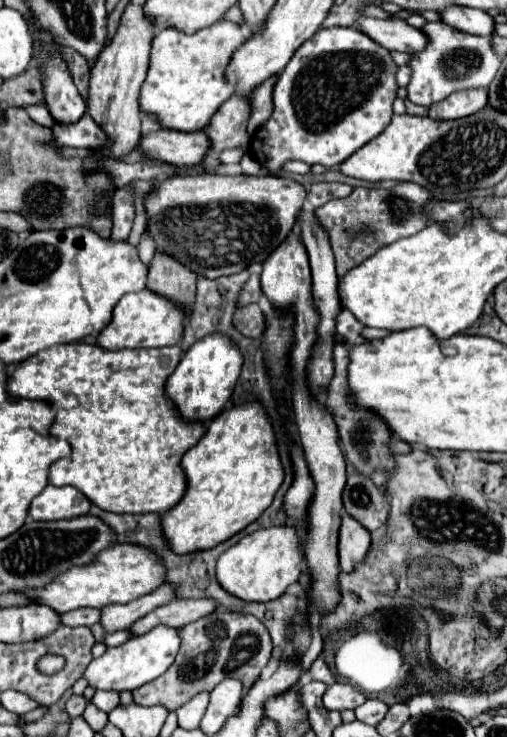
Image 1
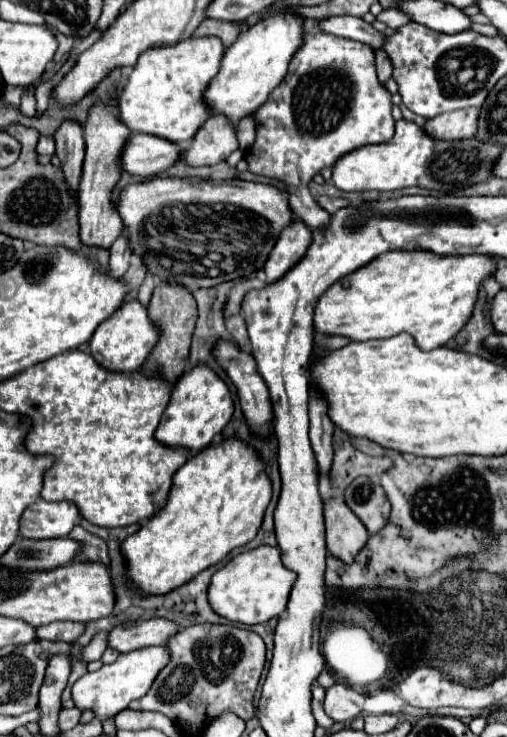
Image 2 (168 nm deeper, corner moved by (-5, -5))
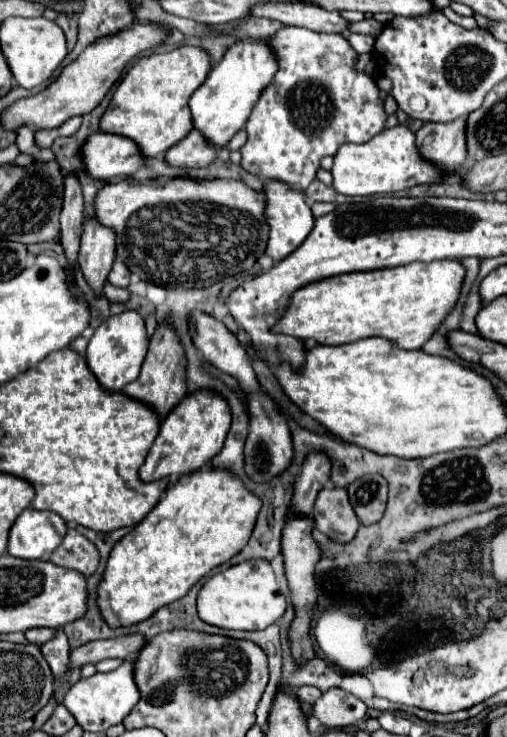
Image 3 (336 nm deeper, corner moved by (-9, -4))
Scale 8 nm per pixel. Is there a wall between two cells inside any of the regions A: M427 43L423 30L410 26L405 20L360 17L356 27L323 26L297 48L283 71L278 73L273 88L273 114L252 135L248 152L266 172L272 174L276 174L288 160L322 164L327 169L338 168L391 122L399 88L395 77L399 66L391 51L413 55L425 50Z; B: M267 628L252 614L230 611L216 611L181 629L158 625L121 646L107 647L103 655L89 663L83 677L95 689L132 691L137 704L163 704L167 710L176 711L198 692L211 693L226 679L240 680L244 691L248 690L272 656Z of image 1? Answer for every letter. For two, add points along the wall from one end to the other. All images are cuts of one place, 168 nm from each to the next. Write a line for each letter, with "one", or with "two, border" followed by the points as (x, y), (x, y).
A: two, border (357, 25), (374, 41), (390, 51)
B: two, border (180, 629), (178, 633), (180, 646), (170, 665), (163, 673), (132, 691)

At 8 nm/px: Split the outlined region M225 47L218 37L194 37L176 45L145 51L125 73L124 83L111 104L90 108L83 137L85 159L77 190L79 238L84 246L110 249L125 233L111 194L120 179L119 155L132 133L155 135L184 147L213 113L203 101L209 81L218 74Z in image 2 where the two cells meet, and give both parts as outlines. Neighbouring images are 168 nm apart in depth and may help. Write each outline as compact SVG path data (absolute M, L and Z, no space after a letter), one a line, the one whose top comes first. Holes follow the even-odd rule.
M194 37L176 45L145 51L125 73L115 106L120 123L131 133L155 135L184 147L213 113L203 101L209 81L218 74L225 47L218 37Z
M115 102L97 104L90 108L83 137L85 140L85 159L83 172L77 190L77 207L79 213L79 238L84 246L110 249L114 241L125 233L120 215L114 209L111 194L120 179L119 155L128 141L131 132L120 123Z

